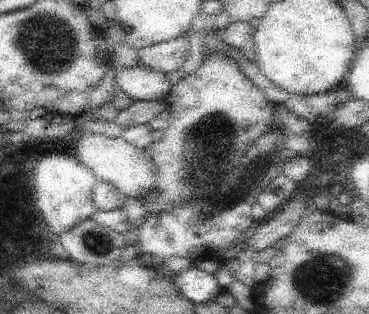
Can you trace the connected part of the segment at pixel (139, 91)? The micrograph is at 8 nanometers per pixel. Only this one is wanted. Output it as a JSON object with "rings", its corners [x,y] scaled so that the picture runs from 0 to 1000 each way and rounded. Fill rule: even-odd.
{"rings":[[[377,207],[366,220],[333,220],[312,232],[317,283],[339,290],[360,322],[436,322],[463,296],[469,271],[458,271],[458,239],[442,226],[404,220]]]}

